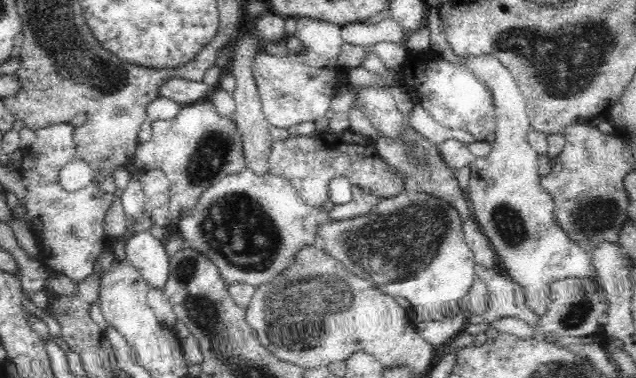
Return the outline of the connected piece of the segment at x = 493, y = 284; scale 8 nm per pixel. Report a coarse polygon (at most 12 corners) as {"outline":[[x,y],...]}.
{"outline":[[499,268],[475,274],[489,288],[487,314],[467,314],[467,324],[519,318],[531,326],[539,316],[527,308],[521,286]]}

